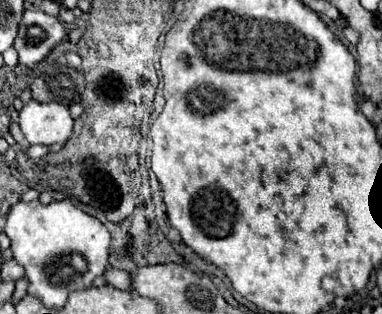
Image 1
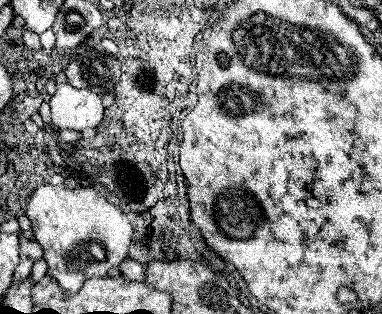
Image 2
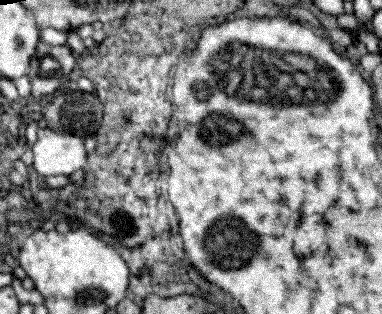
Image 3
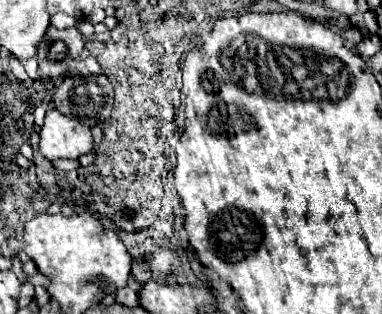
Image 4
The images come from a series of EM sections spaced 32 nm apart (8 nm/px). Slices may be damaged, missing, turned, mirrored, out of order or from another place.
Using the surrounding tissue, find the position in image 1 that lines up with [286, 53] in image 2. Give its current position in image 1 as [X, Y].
[249, 48]

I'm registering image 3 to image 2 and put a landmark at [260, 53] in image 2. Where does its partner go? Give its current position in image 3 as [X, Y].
[237, 81]

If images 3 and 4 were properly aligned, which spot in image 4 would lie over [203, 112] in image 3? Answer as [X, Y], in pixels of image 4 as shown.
[211, 103]

